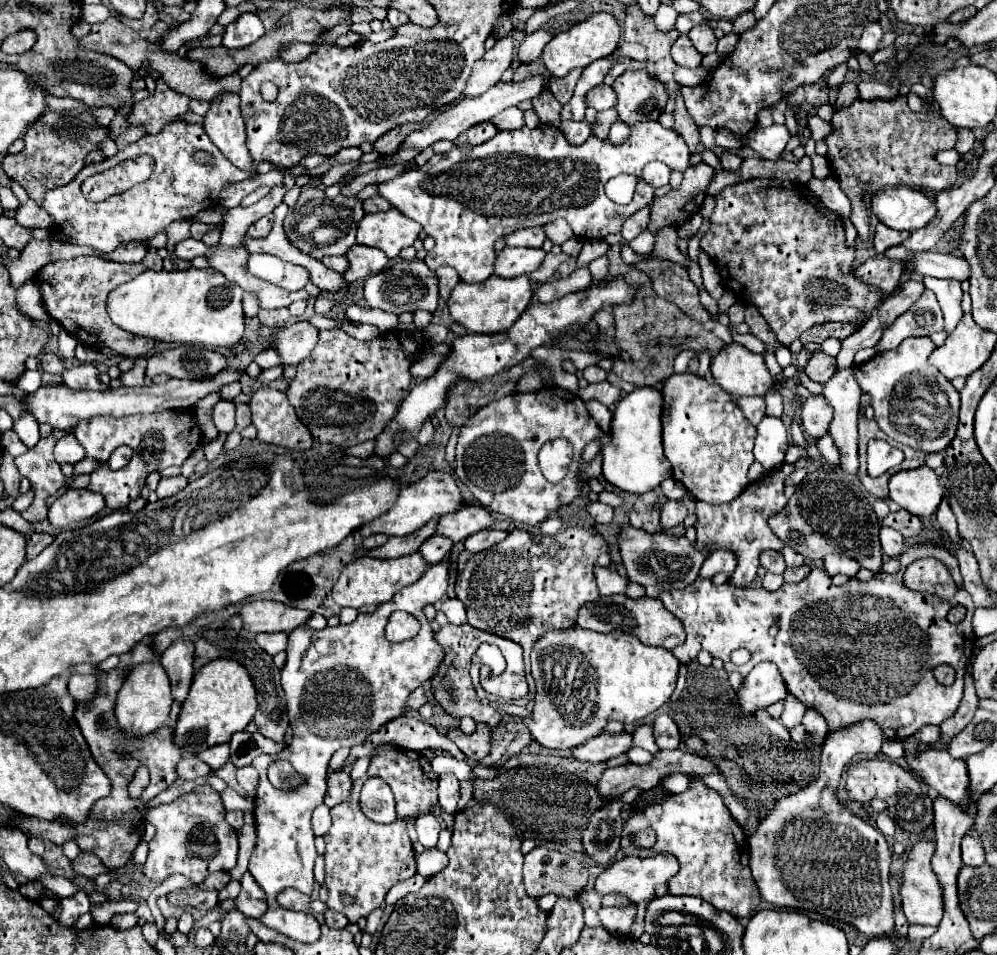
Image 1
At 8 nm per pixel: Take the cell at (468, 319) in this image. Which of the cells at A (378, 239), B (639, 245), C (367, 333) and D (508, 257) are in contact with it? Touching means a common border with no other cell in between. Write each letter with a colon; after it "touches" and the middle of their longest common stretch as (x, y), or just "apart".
A: apart
B: apart
C: apart
D: touches (509, 277)

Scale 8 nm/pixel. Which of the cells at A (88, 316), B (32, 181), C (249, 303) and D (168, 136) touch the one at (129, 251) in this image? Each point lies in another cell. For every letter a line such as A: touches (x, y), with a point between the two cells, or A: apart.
A: touches (120, 261)
B: apart
C: apart
D: touches (124, 244)

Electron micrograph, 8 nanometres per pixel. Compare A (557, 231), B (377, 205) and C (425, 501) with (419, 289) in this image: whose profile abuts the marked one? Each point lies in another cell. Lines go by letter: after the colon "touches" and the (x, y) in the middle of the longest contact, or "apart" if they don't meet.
A: apart
B: apart
C: apart

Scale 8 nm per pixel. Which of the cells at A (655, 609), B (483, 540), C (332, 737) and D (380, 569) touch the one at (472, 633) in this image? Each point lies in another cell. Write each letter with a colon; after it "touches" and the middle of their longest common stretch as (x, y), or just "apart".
A: apart
B: apart
C: touches (437, 641)
D: apart

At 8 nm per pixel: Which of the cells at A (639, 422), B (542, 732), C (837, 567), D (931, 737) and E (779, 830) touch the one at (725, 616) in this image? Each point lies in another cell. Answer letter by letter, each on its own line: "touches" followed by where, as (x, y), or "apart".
A: apart
B: touches (676, 657)
C: touches (826, 571)
D: touches (924, 726)
E: touches (861, 719)

